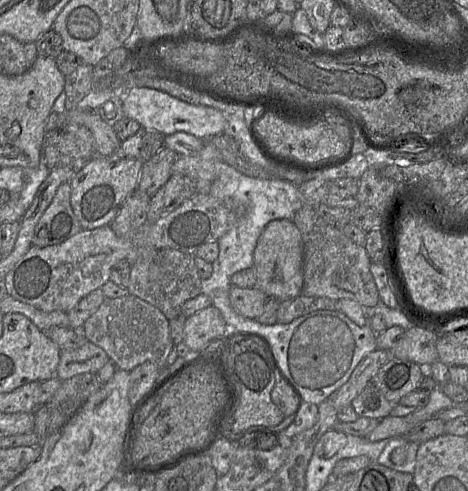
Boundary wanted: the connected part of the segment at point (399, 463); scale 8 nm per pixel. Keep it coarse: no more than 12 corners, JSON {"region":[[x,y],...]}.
{"region":[[391,438],[377,463],[413,475],[419,445]]}

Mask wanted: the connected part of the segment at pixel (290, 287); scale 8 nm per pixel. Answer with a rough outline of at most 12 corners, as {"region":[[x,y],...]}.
{"region":[[269,222],[254,250],[255,288],[279,302],[303,287],[303,239]]}

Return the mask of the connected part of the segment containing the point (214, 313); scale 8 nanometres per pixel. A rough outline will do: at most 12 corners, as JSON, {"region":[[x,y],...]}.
{"region":[[210,305],[187,317],[183,342],[201,352],[228,330]]}

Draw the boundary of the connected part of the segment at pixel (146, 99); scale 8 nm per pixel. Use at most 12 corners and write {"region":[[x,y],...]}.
{"region":[[153,88],[123,93],[125,117],[164,136],[209,140],[228,116]]}

